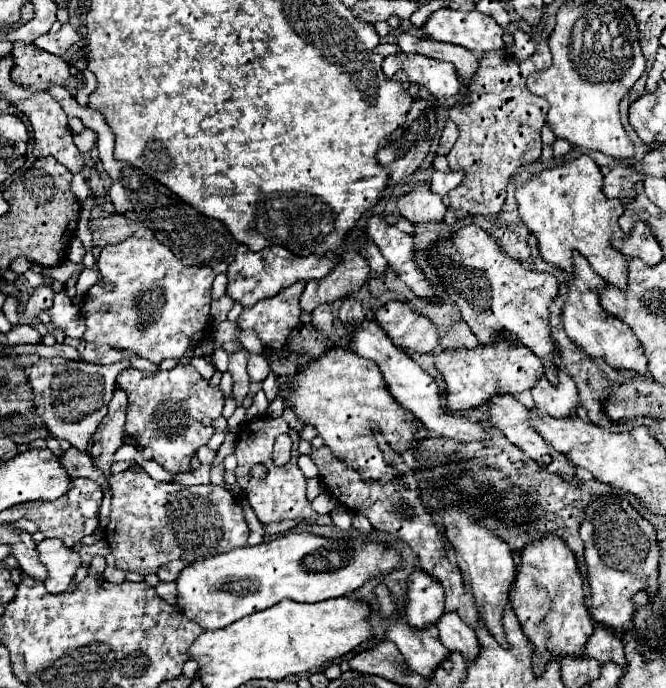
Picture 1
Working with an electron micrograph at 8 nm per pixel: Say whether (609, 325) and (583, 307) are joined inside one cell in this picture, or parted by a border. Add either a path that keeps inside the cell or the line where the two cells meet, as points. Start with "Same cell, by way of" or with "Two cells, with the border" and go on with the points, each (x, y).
Same cell, by way of (592, 323)

